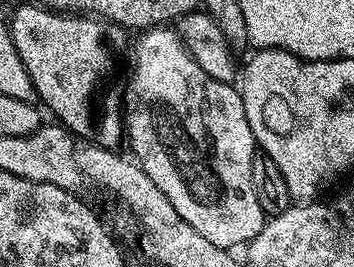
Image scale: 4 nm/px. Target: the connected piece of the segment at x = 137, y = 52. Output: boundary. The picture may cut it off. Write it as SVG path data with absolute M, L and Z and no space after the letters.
M153 27L137 37L140 38L132 49L132 74L124 89L124 117L122 113L122 129L124 125L128 132L135 164L154 179L158 191L170 199L174 211L178 211L194 231L210 239L214 247L236 251L239 245L240 248L247 246L258 231L262 231L266 218L254 195L250 174L258 146L250 131L250 119L246 119L239 88L227 81L210 79L210 75L198 67L175 28Z

